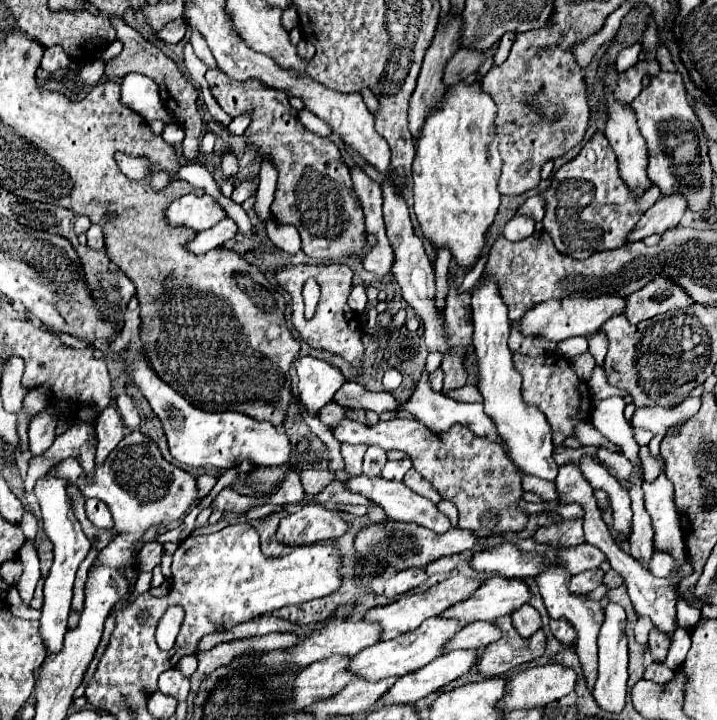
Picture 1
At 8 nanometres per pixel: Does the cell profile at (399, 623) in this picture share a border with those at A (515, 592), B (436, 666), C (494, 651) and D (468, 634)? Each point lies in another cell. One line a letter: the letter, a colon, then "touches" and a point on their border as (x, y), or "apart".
A: touches (463, 600)
B: apart
C: apart
D: apart

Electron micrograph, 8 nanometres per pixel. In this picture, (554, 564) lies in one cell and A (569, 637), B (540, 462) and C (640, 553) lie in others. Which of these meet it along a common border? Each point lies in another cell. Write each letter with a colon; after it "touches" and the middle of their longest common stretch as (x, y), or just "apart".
A: touches (570, 624)
B: apart
C: apart

